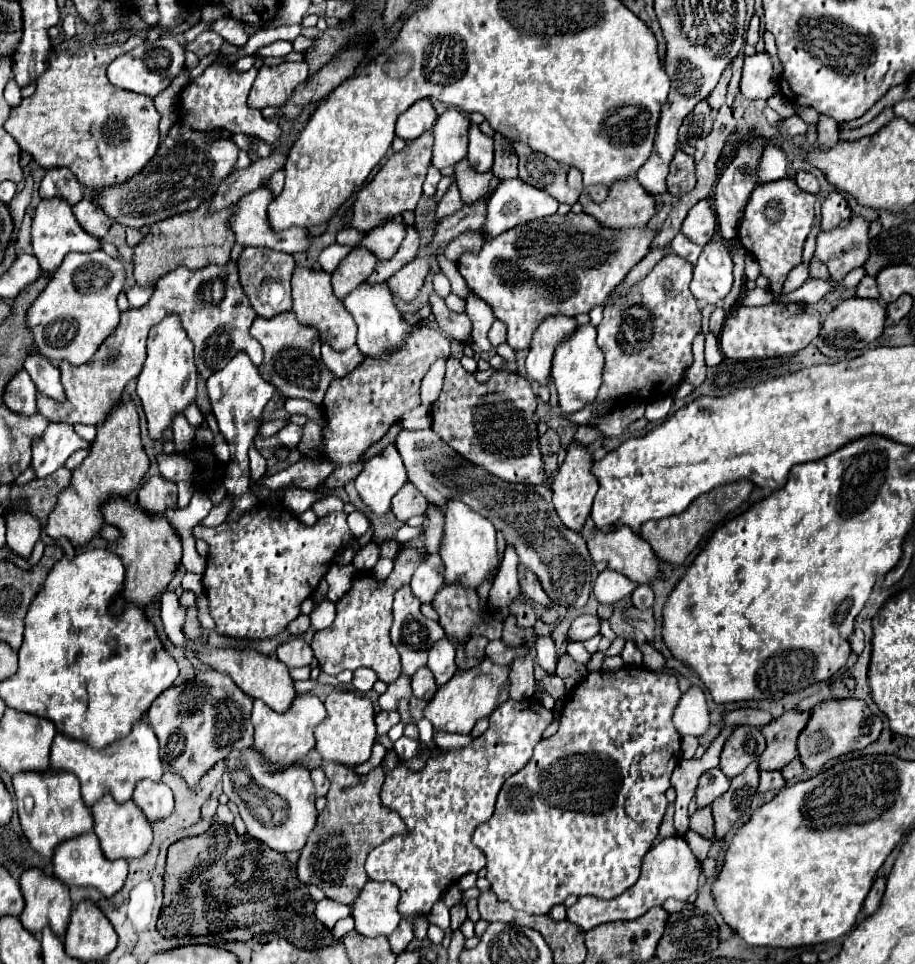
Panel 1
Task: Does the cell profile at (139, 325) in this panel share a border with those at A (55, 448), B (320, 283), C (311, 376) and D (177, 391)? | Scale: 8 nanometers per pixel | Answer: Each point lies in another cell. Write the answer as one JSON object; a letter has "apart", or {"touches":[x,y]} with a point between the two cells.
{"A":{"touches":[62,421]},"B":"apart","C":{"touches":[256,340]},"D":{"touches":[186,334]}}

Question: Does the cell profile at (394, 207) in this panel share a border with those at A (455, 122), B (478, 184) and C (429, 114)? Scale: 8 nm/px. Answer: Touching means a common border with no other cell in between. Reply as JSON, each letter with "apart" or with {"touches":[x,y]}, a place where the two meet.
{"A":{"touches":[432,147]},"B":"apart","C":{"touches":[419,136]}}

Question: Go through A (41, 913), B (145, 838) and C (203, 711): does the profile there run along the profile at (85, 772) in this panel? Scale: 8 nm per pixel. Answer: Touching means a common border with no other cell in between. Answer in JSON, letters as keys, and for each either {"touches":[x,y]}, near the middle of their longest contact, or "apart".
{"A":"apart","B":{"touches":[112,796]},"C":{"touches":[157,739]}}

